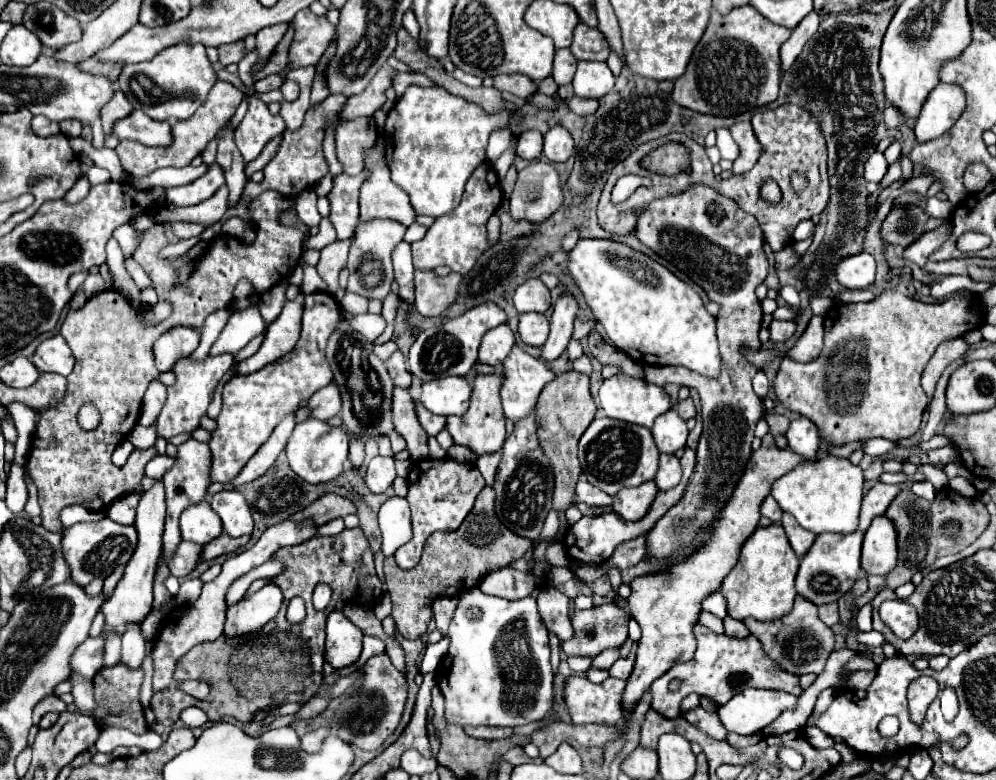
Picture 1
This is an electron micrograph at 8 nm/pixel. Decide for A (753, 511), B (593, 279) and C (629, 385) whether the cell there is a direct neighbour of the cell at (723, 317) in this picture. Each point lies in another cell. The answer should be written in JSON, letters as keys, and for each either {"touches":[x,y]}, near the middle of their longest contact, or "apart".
{"A":{"touches":[717,517]},"B":{"touches":[690,368]},"C":{"touches":[652,382]}}

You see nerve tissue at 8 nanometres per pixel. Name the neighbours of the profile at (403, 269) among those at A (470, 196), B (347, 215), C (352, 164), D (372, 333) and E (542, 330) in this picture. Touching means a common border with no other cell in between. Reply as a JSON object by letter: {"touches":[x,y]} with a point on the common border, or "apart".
{"A":{"touches":[412,257]},"B":"apart","C":"apart","D":"apart","E":"apart"}

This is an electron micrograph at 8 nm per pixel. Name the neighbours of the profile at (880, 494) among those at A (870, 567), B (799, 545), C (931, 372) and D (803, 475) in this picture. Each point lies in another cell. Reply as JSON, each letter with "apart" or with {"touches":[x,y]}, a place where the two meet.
{"A":{"touches":[873,519]},"B":"apart","C":"apart","D":{"touches":[859,512]}}

